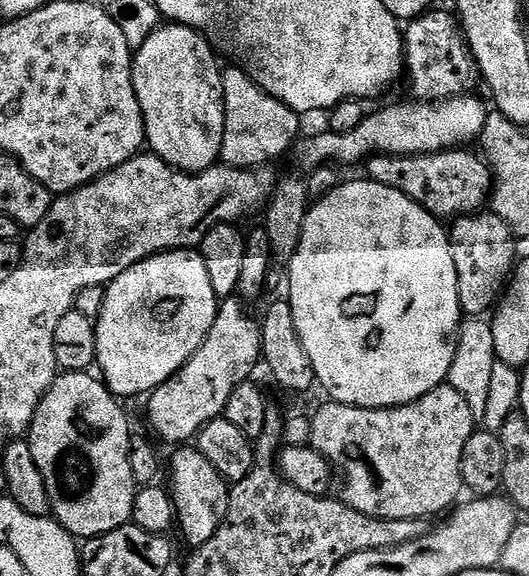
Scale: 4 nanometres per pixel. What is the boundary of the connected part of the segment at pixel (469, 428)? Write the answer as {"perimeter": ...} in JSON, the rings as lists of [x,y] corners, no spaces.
{"perimeter":[[[438,386],[418,401],[402,407],[362,409],[345,403],[324,401],[316,415],[311,416],[311,420],[311,446],[331,465],[338,487],[340,483],[339,498],[359,515],[385,521],[427,520],[428,515],[436,515],[444,510],[447,512],[461,498],[460,491],[464,487],[464,478],[460,472],[462,449],[466,449],[466,441],[470,441],[472,432],[477,430],[478,425],[474,421],[474,413],[470,413],[470,405],[466,405],[462,395],[453,387]]]}

